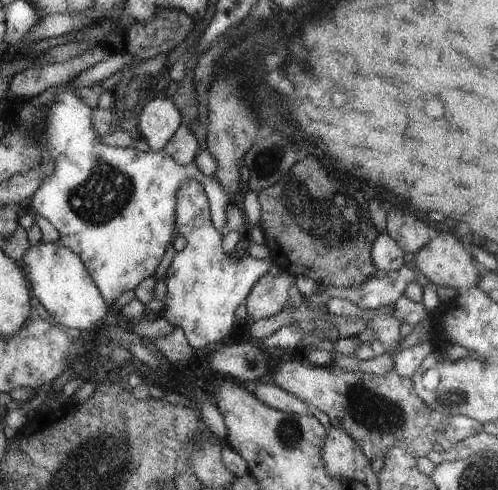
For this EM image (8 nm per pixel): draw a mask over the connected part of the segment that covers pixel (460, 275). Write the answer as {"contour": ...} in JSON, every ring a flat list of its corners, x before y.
{"contour":[[438,232,414,252,413,266,429,283,457,290,466,284,476,285,480,268,469,251,449,232]]}

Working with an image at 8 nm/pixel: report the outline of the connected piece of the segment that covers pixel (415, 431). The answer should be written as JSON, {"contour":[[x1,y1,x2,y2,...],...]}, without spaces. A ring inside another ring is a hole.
{"contour":[[291,359,279,362,279,366,273,374,263,375,260,378,263,383,266,380,281,390,304,400,309,406,321,410,328,416,331,427,340,428,345,434,348,434,368,461,384,458,384,454,391,447,402,448,416,459,425,457,427,454,427,452,419,452,419,448,415,448,415,442,424,437,423,431,429,426,427,417,430,410,415,394,410,378,401,378,392,370,380,377,369,376,359,371,332,371,328,367,314,367]]}

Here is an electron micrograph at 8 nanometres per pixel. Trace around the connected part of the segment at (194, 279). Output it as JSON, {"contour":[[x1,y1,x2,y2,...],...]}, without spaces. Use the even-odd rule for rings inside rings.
{"contour":[[189,179,179,185,175,193,174,207,174,234,185,238,185,246,181,250,175,251,165,271,163,279,165,295,162,298,163,304,158,317,164,318,173,328,177,326,179,332,183,332,187,343,195,350,194,352,203,354,210,346,217,346,230,341,230,327,234,323,233,312,235,312,235,308,242,304,259,277,268,272,273,259,271,257,255,259,250,255,237,258,234,253,226,255,221,251,222,236,218,234,217,229,211,226,208,202,201,185,196,180]]}

